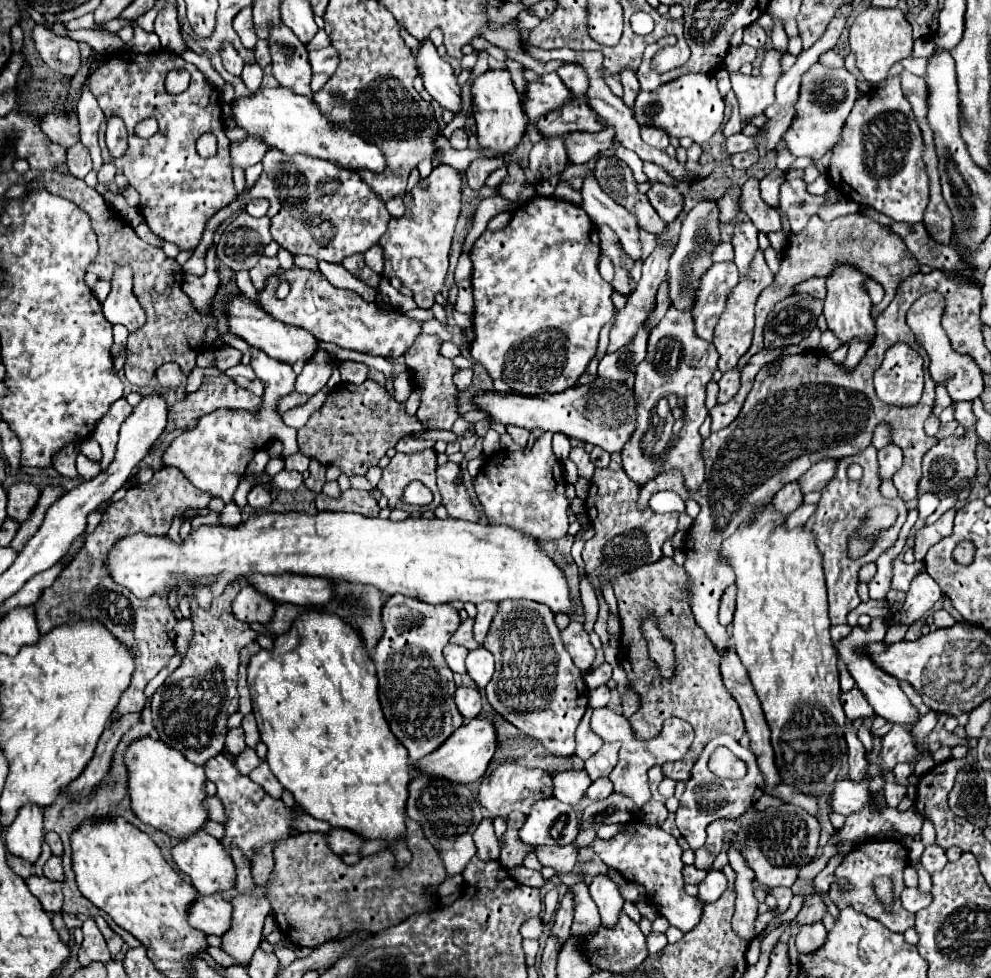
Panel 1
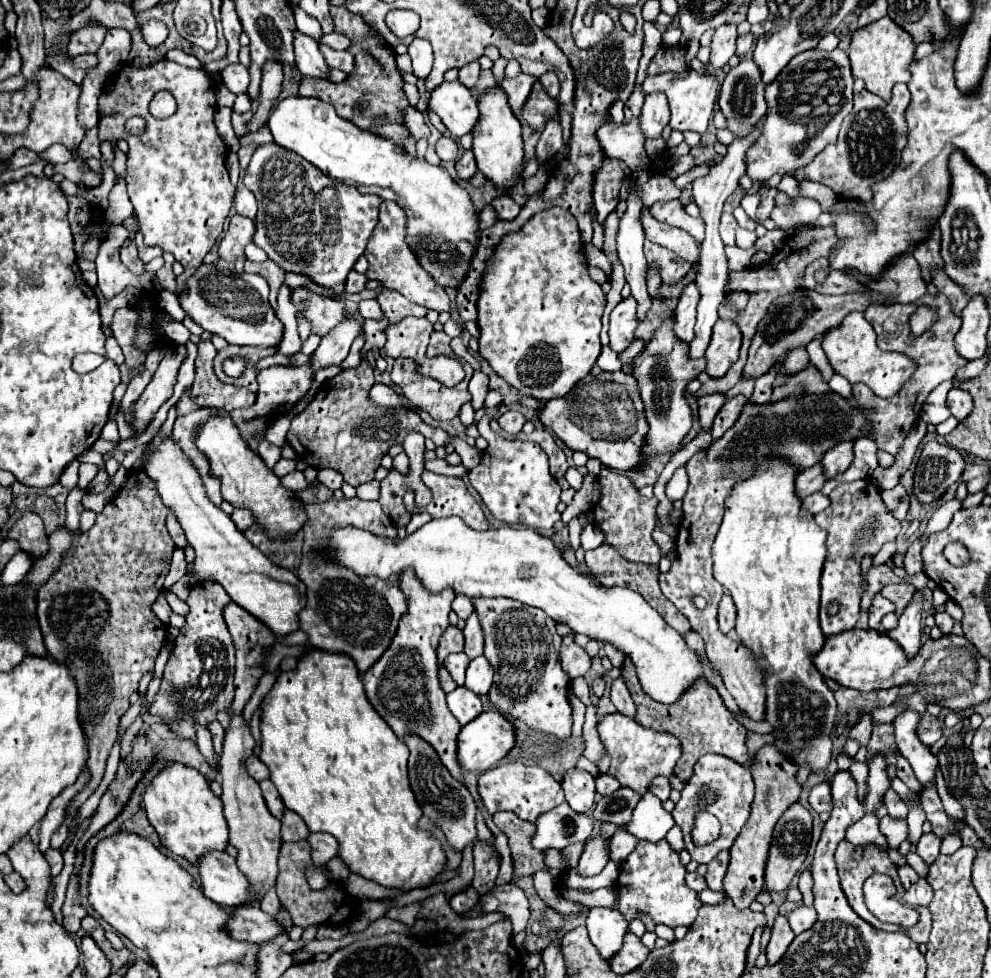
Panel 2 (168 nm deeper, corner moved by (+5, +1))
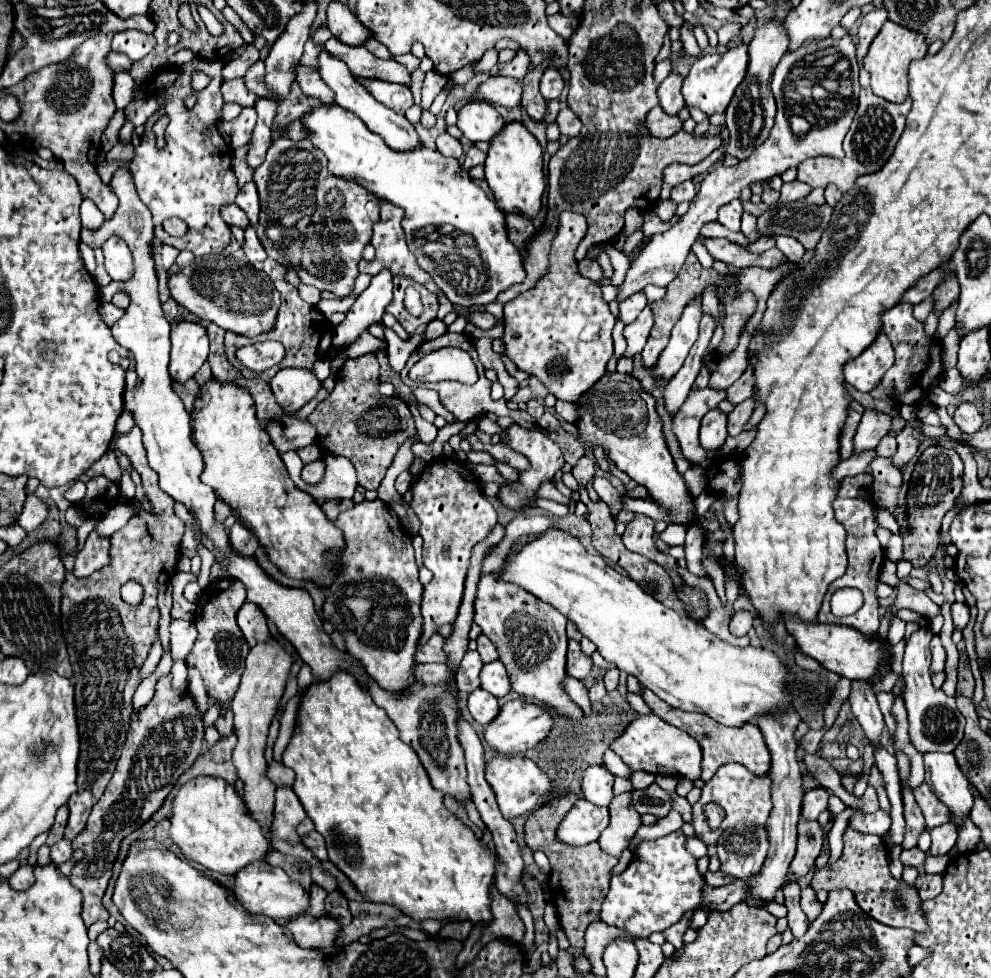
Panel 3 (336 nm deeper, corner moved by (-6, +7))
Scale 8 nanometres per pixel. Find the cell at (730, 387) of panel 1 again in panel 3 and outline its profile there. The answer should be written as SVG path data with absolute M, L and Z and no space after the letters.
M719 410L707 412L701 422L701 446L705 450L719 450L727 436L727 418Z

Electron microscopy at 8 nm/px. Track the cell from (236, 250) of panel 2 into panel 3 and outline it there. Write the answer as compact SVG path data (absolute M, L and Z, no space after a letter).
M223 204L221 206L221 218L229 224L229 226L239 226L239 228L247 228L247 216L243 216L243 210L239 210L235 204Z

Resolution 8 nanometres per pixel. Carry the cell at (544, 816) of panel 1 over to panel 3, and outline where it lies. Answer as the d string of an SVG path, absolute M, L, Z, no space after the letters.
M579 798L563 818L557 836L559 840L563 840L563 844L583 846L597 842L607 824L609 824L607 806L595 806L589 800Z

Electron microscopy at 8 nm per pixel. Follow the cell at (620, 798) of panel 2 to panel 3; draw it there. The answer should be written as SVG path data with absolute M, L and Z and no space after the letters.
M651 784L645 790L633 790L631 796L639 814L653 814L657 818L665 818L673 806L673 796L657 784Z

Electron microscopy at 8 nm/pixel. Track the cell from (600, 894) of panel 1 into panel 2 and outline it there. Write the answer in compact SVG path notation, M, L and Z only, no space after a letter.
M590 908L586 918L586 928L592 944L598 948L600 956L608 960L622 946L622 938L628 930L626 918L616 908Z

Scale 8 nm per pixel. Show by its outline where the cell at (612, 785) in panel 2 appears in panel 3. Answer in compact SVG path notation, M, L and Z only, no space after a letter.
M633 772L633 776L631 776L631 784L635 788L647 788L653 782L655 782L655 776L653 774L647 774L647 772Z

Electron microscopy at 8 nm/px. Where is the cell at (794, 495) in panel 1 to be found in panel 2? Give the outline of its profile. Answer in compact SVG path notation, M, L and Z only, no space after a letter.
M816 464L808 470L798 472L798 476L796 476L796 494L800 498L806 498L812 492L818 492L822 488L822 484L824 484L824 476L822 476L822 470L820 470L820 464Z

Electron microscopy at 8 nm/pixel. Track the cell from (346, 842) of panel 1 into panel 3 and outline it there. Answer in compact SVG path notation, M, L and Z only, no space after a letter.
M311 832L307 836L301 836L301 842L313 852L313 856L317 856L319 860L327 860L327 850L325 850L325 840L323 836L319 836L319 832Z

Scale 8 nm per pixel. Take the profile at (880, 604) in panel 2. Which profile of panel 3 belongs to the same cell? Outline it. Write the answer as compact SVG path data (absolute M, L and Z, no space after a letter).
M893 616L891 620L893 620L893 622L891 622L891 628L889 628L889 644L897 644L897 642L901 642L903 636L905 636L905 622L899 620L897 616Z

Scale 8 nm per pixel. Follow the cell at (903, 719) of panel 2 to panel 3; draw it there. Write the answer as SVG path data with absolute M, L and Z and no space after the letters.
M929 752L925 760L925 782L937 794L937 798L951 810L951 822L959 830L973 808L973 794L969 780L957 766L953 754Z

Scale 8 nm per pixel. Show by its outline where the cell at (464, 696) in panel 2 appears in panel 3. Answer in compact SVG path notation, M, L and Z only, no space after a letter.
M477 688L475 692L469 694L469 712L475 718L475 722L487 726L489 722L495 720L495 716L499 714L499 704L497 698L491 696L489 692Z

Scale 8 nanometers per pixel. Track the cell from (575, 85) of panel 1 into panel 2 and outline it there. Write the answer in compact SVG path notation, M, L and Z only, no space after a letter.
M546 72L544 76L540 76L540 82L544 84L544 88L548 90L548 94L552 98L558 98L558 94L560 94L560 78L556 76L556 72Z

